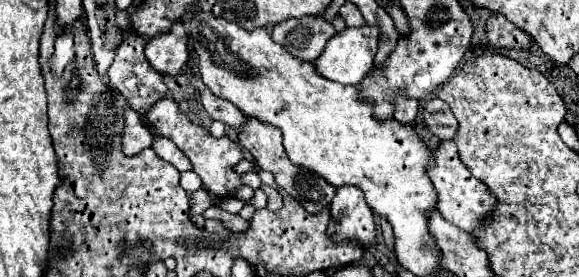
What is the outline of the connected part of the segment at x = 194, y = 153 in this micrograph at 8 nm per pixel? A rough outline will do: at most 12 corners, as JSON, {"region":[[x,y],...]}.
{"region":[[160,99],[148,121],[192,161],[204,189],[216,197],[242,181],[232,167],[242,149],[214,139]]}

